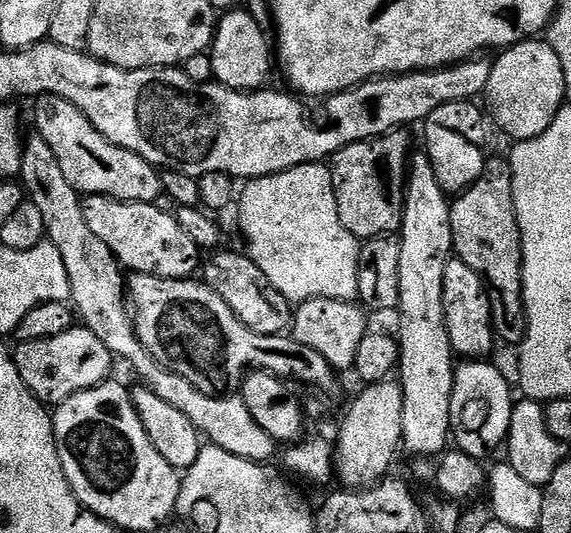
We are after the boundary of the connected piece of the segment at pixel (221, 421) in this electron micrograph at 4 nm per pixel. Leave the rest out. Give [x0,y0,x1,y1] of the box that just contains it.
[19,134,279,463]

